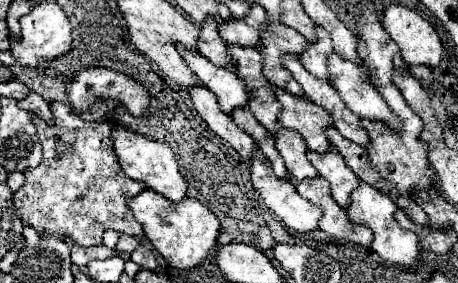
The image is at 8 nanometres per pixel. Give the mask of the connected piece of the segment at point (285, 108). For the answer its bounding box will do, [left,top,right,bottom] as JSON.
[274,88,332,152]

